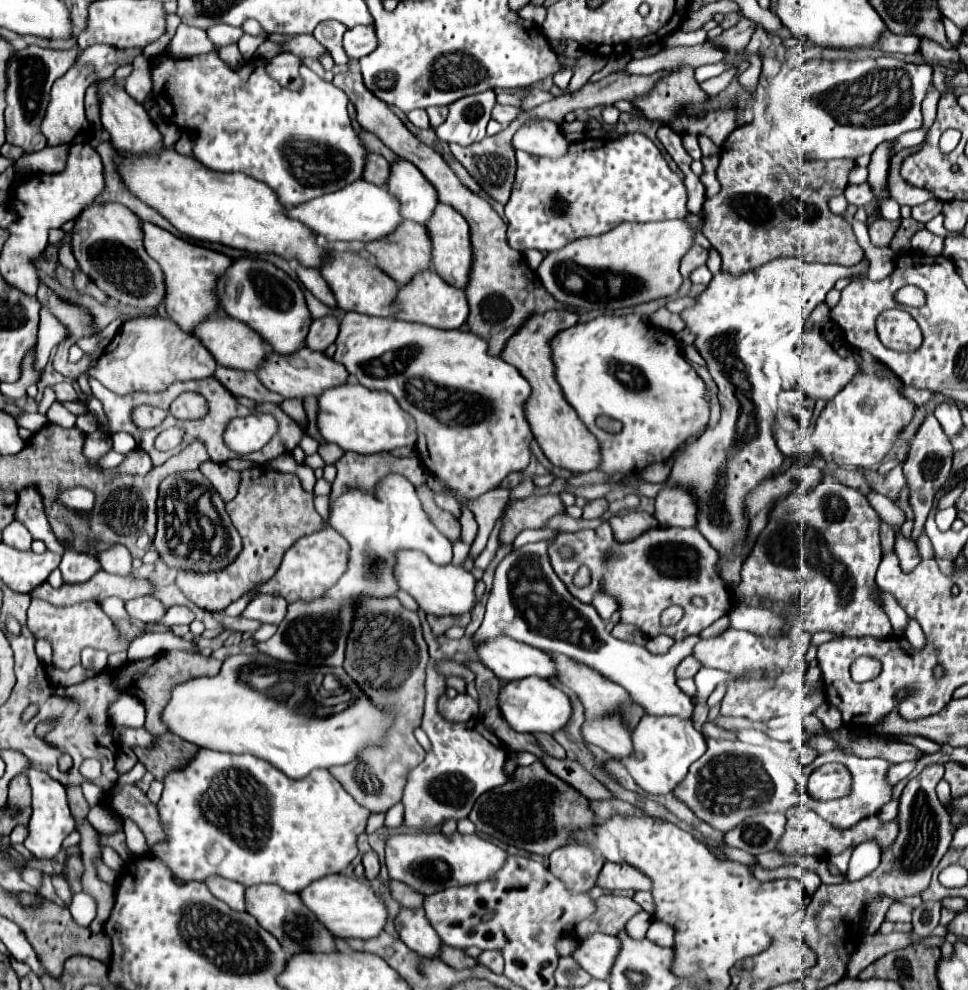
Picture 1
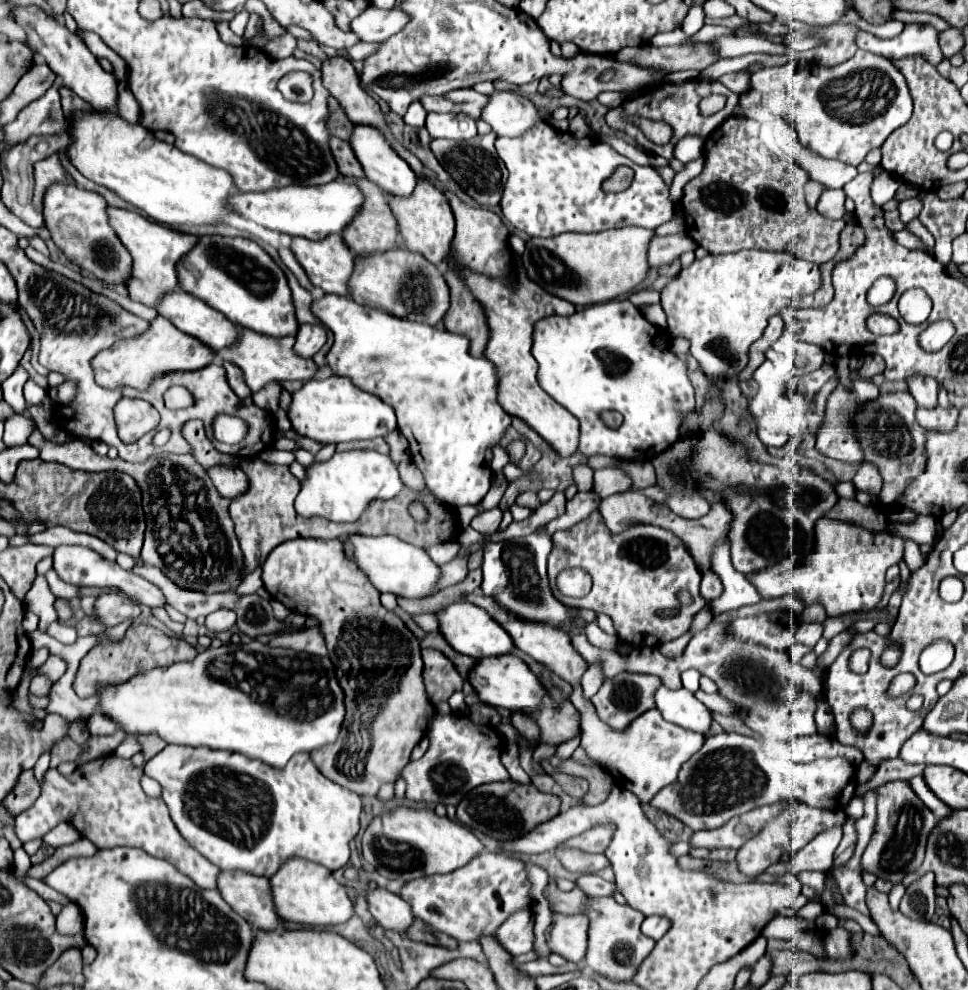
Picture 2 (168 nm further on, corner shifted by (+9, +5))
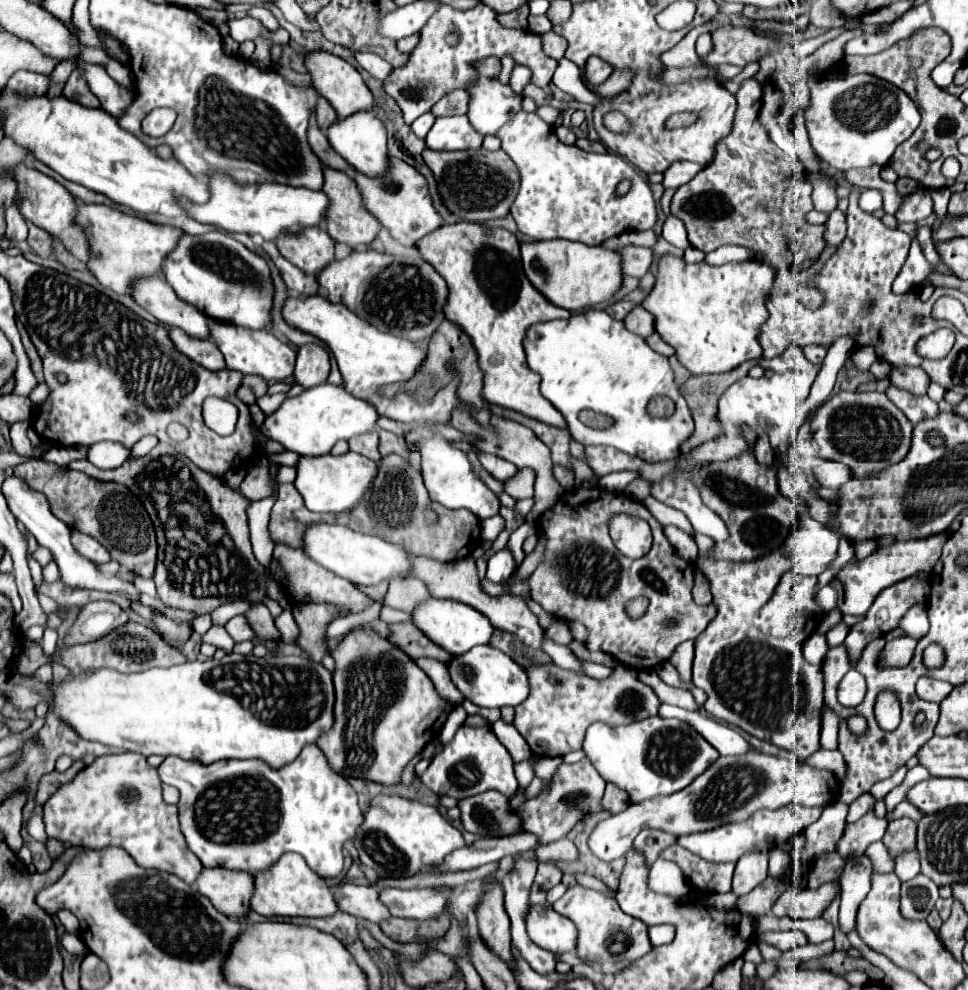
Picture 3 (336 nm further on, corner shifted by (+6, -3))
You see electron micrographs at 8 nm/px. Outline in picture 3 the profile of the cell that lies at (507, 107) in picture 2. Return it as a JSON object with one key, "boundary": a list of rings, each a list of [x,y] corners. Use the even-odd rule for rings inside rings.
{"boundary":[[[477,77],[465,91],[469,93],[469,123],[481,135],[493,135],[513,113],[521,111],[521,97],[515,95],[509,85],[501,85],[499,79]]]}

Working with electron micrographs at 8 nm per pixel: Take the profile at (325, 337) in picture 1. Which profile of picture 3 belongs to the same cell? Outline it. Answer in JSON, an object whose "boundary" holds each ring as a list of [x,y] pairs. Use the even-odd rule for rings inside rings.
{"boundary":[[[315,343],[299,347],[293,377],[295,383],[299,383],[305,389],[325,383],[329,377],[329,353]]]}

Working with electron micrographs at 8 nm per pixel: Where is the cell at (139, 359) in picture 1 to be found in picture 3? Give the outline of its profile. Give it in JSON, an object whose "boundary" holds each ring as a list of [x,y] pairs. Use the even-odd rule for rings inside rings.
{"boundary":[[[173,327],[169,329],[169,337],[173,339],[173,343],[177,345],[177,349],[181,353],[185,353],[189,359],[197,361],[199,365],[203,365],[205,369],[211,371],[219,371],[225,367],[225,361],[221,357],[221,351],[217,349],[217,345],[209,339],[197,339],[197,337],[189,337],[185,331]]]}

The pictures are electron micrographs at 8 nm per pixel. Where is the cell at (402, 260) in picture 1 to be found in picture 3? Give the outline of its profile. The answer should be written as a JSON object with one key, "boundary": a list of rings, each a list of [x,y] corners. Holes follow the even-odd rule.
{"boundary":[[[325,167],[323,171],[325,171],[325,175],[323,175],[325,183],[323,183],[321,191],[325,191],[327,197],[329,197],[325,231],[329,233],[329,237],[333,237],[333,241],[345,243],[351,249],[361,249],[363,245],[369,245],[377,237],[377,233],[381,229],[381,223],[371,213],[367,213],[367,209],[361,205],[361,195],[355,187],[355,181],[347,173],[331,169],[331,167]]]}

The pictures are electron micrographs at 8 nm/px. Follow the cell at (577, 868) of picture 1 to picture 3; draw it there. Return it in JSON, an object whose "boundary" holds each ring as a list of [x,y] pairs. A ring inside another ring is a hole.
{"boundary":[[[761,751],[745,757],[719,757],[701,777],[685,789],[669,797],[653,797],[629,805],[623,813],[603,819],[589,837],[591,851],[603,859],[613,861],[625,855],[641,829],[653,827],[673,835],[701,833],[727,823],[745,821],[757,809],[779,809],[789,803],[801,805],[829,805],[835,799],[835,777],[831,771],[819,771],[811,765],[765,755]]]}

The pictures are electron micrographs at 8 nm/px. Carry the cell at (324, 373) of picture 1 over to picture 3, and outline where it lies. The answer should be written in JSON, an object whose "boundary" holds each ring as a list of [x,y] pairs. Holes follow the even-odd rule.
{"boundary":[[[213,321],[211,329],[209,329],[209,337],[221,349],[225,363],[227,363],[227,369],[231,369],[231,371],[241,371],[243,375],[261,375],[267,381],[269,379],[281,381],[293,373],[295,351],[287,343],[277,339],[269,329],[255,331],[255,329],[245,329],[245,327]]]}

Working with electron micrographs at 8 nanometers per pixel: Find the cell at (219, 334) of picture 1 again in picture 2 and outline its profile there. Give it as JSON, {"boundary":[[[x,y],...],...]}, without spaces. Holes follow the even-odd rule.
{"boundary":[[[178,291],[178,293],[168,293],[166,299],[162,299],[162,305],[158,305],[158,313],[168,317],[180,331],[200,339],[204,345],[208,345],[214,353],[222,351],[224,347],[232,347],[236,345],[236,341],[240,339],[240,329],[238,325],[234,325],[226,315],[222,315],[220,311],[212,309],[210,305],[202,303],[198,297],[186,293],[186,291]]]}

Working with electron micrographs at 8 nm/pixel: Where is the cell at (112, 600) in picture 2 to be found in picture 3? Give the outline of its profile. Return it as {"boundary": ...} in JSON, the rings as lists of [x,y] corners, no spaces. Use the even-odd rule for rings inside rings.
{"boundary":[[[91,601],[83,605],[77,613],[77,619],[73,627],[69,629],[67,637],[63,639],[63,645],[79,645],[79,643],[91,643],[107,633],[111,629],[117,629],[129,621],[127,611],[123,611],[117,603],[113,601]]]}

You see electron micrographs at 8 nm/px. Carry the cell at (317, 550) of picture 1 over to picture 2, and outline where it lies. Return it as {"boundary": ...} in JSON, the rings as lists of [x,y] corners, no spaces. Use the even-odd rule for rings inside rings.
{"boundary":[[[292,539],[278,545],[262,565],[262,581],[266,591],[282,601],[290,611],[314,617],[322,623],[326,637],[328,657],[336,667],[336,677],[346,693],[346,719],[340,737],[326,749],[310,753],[316,767],[334,783],[358,793],[360,797],[374,797],[386,783],[396,783],[400,771],[410,761],[410,753],[426,733],[426,721],[434,713],[422,683],[422,657],[420,639],[404,625],[404,621],[380,603],[380,591],[374,589],[370,579],[352,565],[342,551],[340,539]]]}

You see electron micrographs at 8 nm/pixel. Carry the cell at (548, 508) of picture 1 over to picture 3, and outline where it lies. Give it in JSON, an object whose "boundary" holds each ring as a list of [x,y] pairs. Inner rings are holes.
{"boundary":[[[519,469],[513,477],[503,481],[505,493],[509,493],[513,499],[527,499],[533,497],[533,481],[535,473],[531,469]]]}

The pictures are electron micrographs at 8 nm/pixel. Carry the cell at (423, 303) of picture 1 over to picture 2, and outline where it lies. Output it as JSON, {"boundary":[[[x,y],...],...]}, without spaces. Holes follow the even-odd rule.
{"boundary":[[[394,249],[394,253],[378,253],[378,257],[370,257],[370,261],[362,261],[362,257],[358,257],[350,289],[352,299],[358,305],[380,309],[400,319],[422,321],[428,325],[440,323],[450,309],[450,289],[442,273],[420,253],[404,249]]]}

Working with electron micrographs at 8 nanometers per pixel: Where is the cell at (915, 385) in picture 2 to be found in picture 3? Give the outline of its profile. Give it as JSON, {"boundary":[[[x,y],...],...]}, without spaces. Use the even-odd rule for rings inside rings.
{"boundary":[[[891,367],[889,381],[915,395],[923,395],[929,385],[929,377],[925,377],[925,371],[917,367]]]}

